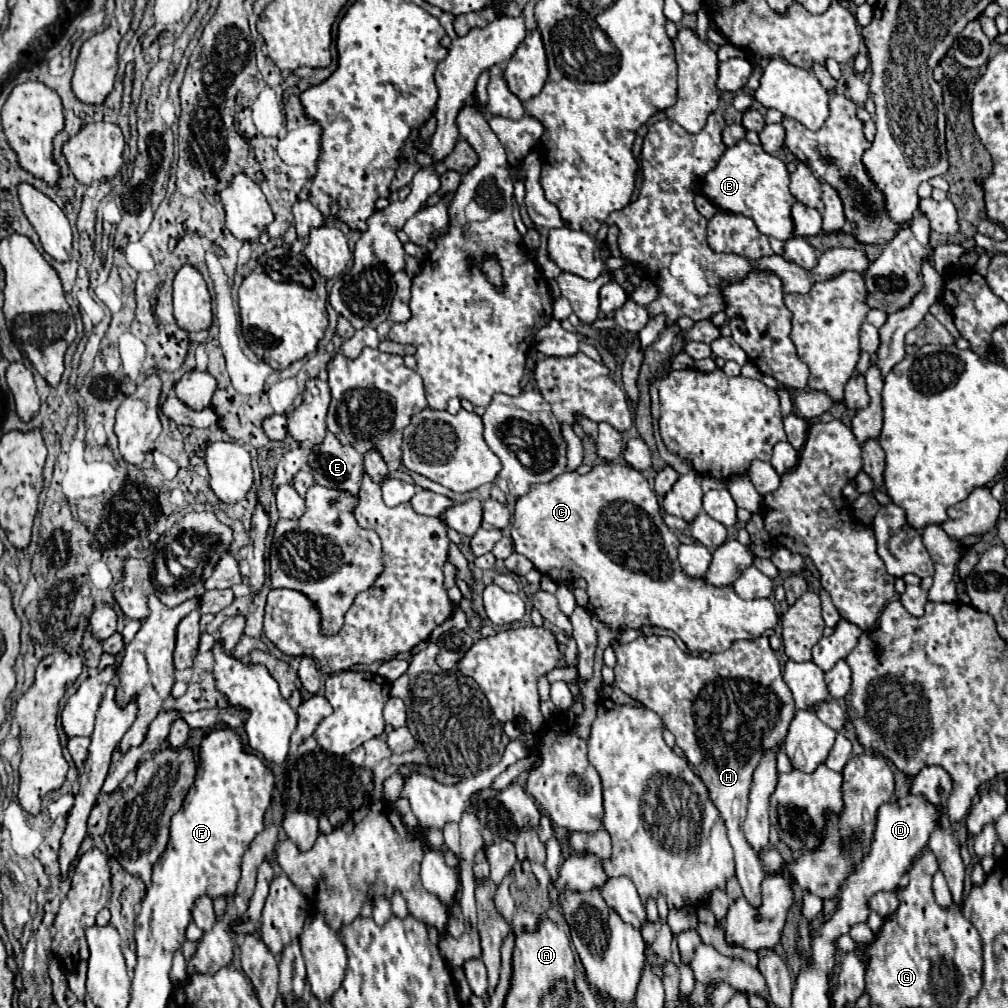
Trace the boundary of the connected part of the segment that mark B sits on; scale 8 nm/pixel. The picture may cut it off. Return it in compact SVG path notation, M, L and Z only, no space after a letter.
M740 140L736 146L728 148L714 170L710 170L704 178L704 194L722 210L744 214L754 220L756 228L766 234L774 236L782 242L792 238L792 204L796 198L790 194L790 172L786 164L764 152L762 146L754 146L748 140Z

